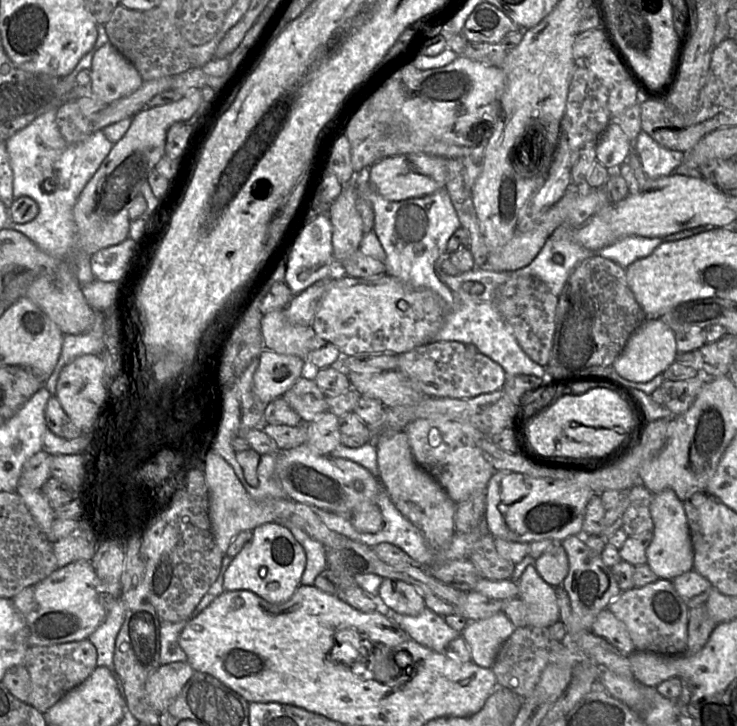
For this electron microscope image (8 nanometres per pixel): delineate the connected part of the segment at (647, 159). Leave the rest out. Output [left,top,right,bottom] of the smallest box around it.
[634,130,686,180]

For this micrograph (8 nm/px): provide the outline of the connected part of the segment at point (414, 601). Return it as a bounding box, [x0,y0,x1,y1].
[378,578,426,616]

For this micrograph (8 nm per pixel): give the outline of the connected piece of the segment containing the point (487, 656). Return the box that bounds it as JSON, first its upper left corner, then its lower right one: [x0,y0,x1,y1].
[461,611,515,668]

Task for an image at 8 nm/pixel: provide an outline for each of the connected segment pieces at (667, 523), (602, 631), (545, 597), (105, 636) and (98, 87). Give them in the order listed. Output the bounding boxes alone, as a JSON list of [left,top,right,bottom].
[[646,489,694,579],[591,609,635,657],[517,565,560,628],[89,597,125,676],[91,42,144,105]]

